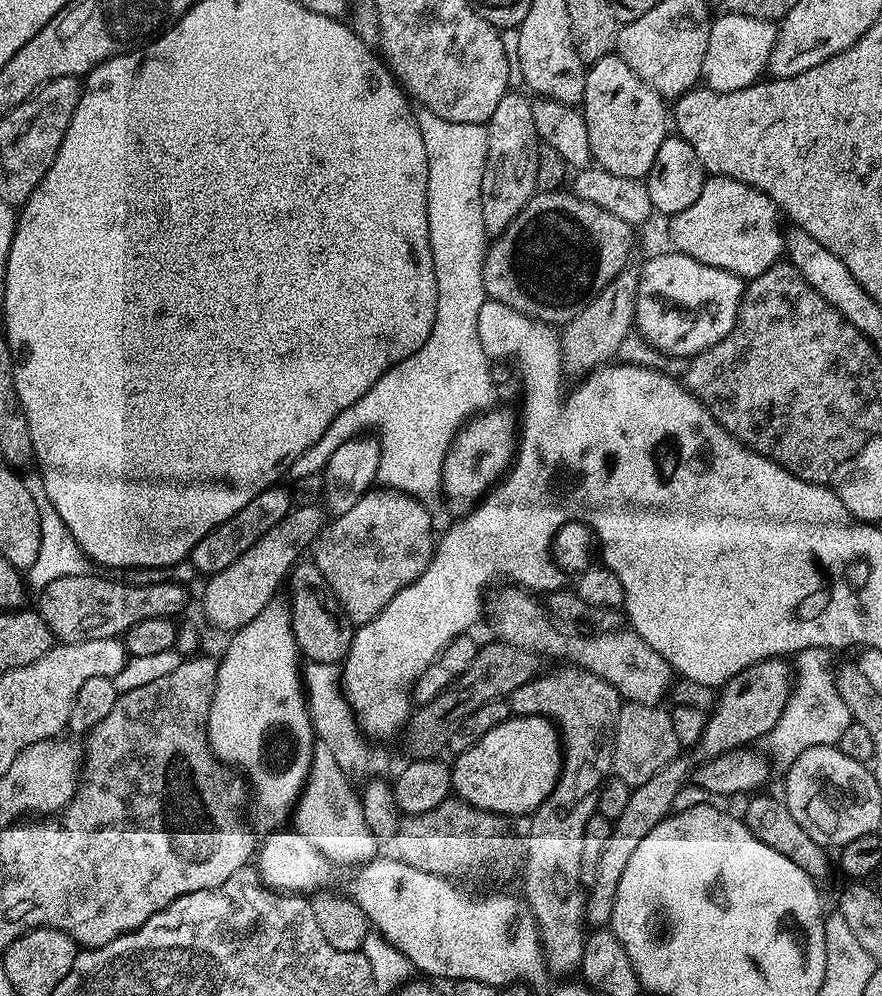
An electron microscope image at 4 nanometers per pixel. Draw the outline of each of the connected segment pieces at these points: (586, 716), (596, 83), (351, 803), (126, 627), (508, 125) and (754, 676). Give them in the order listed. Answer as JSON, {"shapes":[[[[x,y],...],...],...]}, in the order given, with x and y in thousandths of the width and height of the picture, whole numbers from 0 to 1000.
{"shapes":[[[[638,670],[632,675],[618,674],[607,679],[575,700],[576,710],[584,718],[617,719],[635,736],[635,780],[615,809],[602,816],[603,828],[599,831],[592,868],[592,902],[608,923],[612,949],[617,951],[617,967],[630,982],[656,977],[662,961],[664,892],[661,887],[658,889],[658,874],[664,866],[664,825],[677,818],[677,796],[694,775],[694,736],[698,733],[705,706],[692,685],[669,677],[663,671]]],[[[701,55],[685,56],[662,73],[660,111],[672,162],[692,175],[729,182],[746,147],[760,135],[760,112],[752,96],[732,86]]],[[[359,746],[354,753],[354,768],[349,774],[349,784],[345,787],[339,803],[333,812],[333,831],[356,849],[378,868],[399,867],[407,869],[418,863],[427,862],[429,844],[420,837],[420,829],[415,829],[415,821],[410,817],[410,809],[400,784],[383,771],[383,766],[373,751]]],[[[113,577],[68,580],[44,591],[43,613],[65,644],[83,647],[98,645],[102,641],[136,641],[147,633],[147,629],[166,624],[166,620],[203,619],[203,614],[213,606],[214,591],[197,583],[152,588],[139,587],[121,577]]],[[[578,90],[565,102],[560,114],[552,122],[553,150],[551,171],[546,175],[546,223],[554,238],[567,237],[575,229],[585,225],[585,216],[607,197],[610,179],[610,155],[615,148],[612,136],[608,134],[604,101],[592,93]]],[[[889,661],[865,663],[828,681],[815,692],[812,707],[802,716],[803,724],[796,741],[788,750],[798,763],[810,761],[823,753],[832,753],[865,744],[887,720],[887,715],[900,690],[900,675]]]]}

